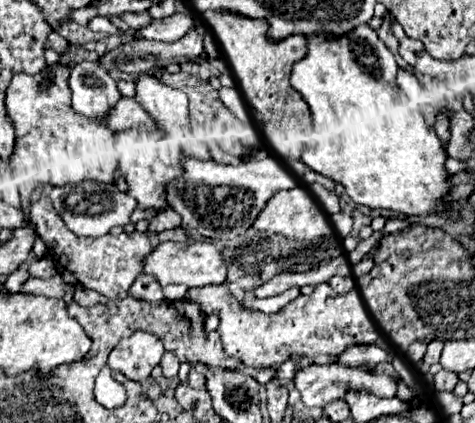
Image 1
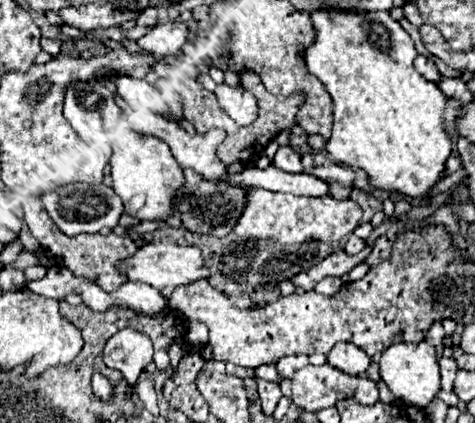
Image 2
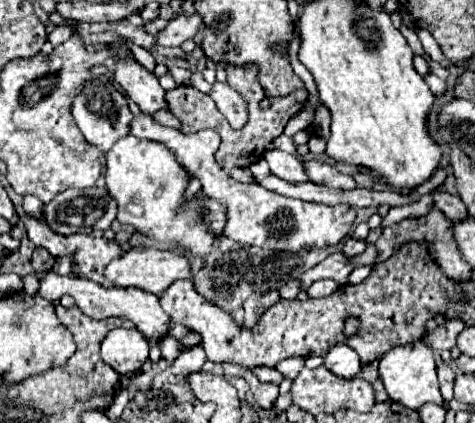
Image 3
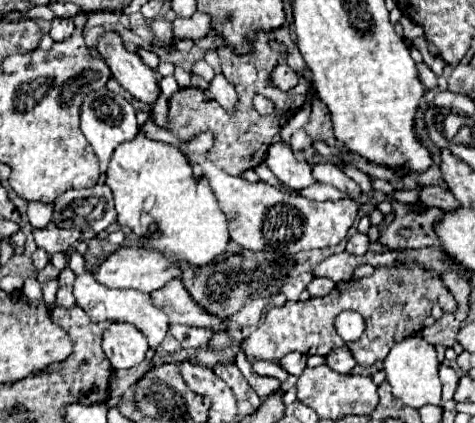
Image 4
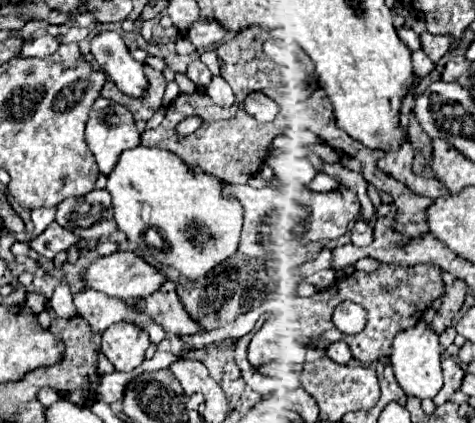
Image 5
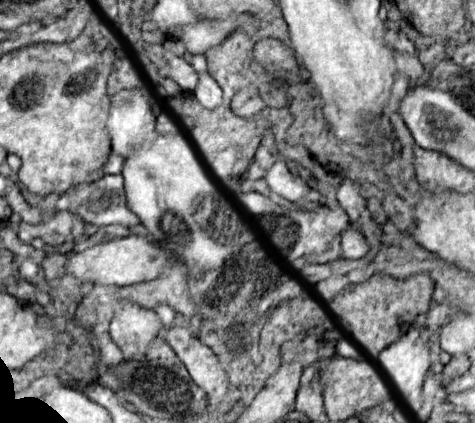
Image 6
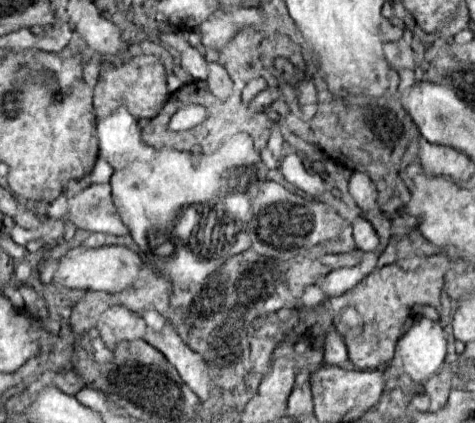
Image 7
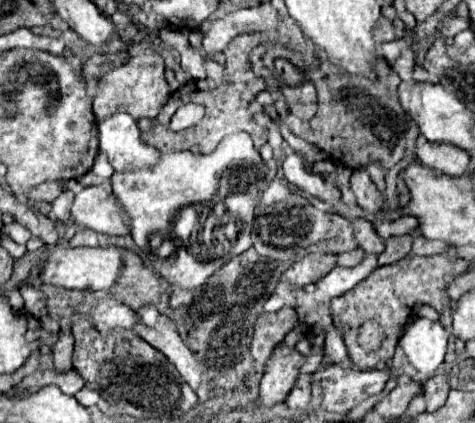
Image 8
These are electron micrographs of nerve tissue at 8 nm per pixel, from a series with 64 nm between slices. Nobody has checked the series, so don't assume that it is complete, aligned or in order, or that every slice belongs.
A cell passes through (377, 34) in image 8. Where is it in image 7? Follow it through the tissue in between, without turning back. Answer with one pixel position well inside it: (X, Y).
(390, 33)

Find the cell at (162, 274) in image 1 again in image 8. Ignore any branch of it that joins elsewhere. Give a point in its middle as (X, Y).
(72, 269)

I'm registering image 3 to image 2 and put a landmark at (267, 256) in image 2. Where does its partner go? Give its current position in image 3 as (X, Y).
(263, 260)

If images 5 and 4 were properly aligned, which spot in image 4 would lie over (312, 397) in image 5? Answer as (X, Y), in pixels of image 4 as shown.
(312, 403)

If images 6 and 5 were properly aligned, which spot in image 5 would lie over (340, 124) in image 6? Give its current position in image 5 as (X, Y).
(349, 112)

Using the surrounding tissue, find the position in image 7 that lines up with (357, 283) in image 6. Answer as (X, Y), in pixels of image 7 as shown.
(369, 274)

